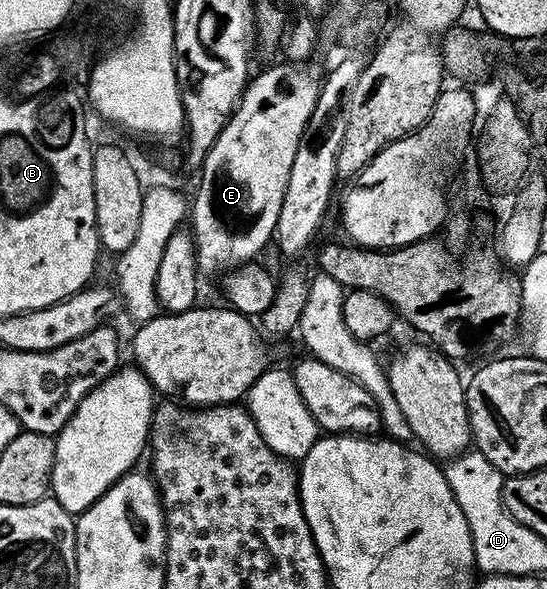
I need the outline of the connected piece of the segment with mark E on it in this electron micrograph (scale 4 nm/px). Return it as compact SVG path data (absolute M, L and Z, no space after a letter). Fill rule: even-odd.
M284 66L264 70L248 82L238 105L205 156L199 171L200 187L196 199L190 202L190 229L196 242L197 264L205 275L223 266L235 268L259 259L256 257L263 252L264 245L273 241L299 138L304 136L312 118L321 87L322 78L318 75L295 74Z

